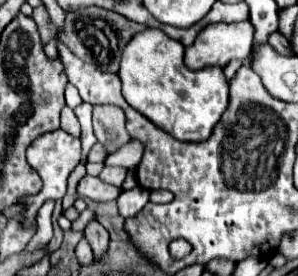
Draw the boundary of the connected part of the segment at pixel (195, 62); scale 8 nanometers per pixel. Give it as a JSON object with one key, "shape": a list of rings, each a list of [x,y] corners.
{"shape":[[[212,23],[206,25],[196,41],[186,47],[184,63],[188,69],[204,69],[210,65],[224,67],[232,59],[246,59],[252,47],[252,23]]]}

